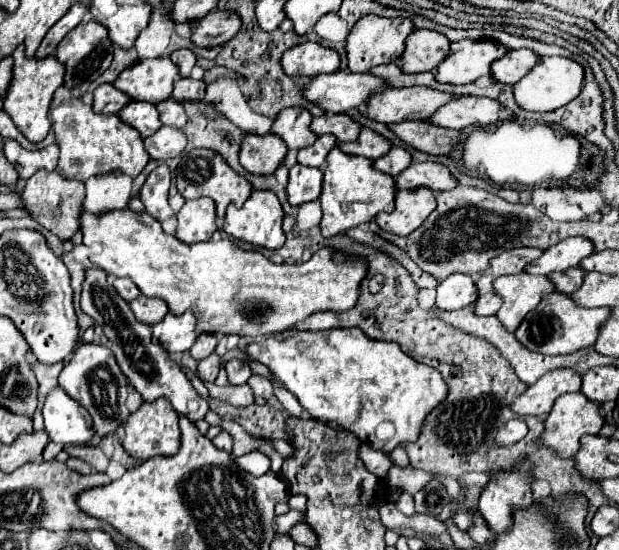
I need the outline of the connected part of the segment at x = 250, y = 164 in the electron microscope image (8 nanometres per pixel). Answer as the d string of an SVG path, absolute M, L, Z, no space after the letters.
M273 133L259 137L247 135L243 139L243 151L239 155L241 165L251 175L273 175L287 157L287 145Z

